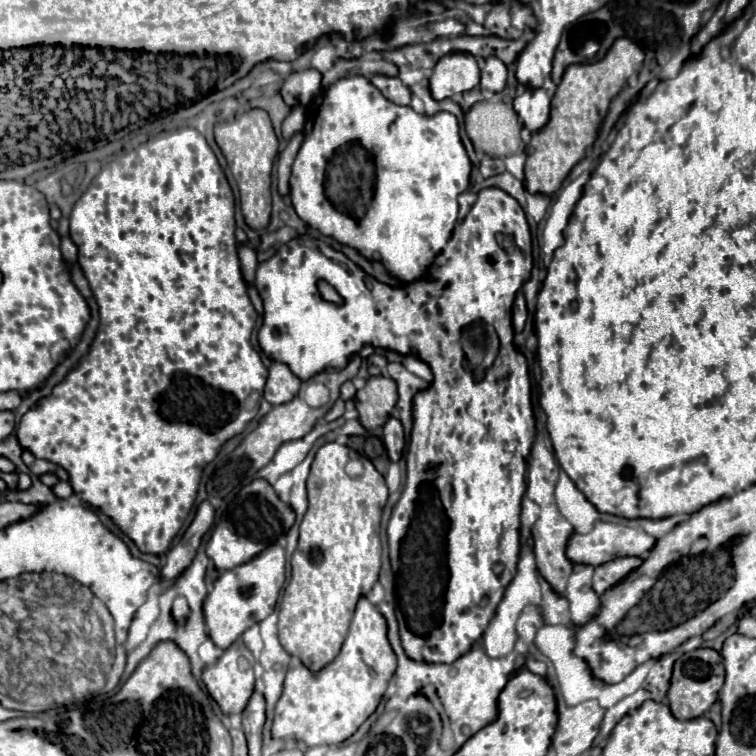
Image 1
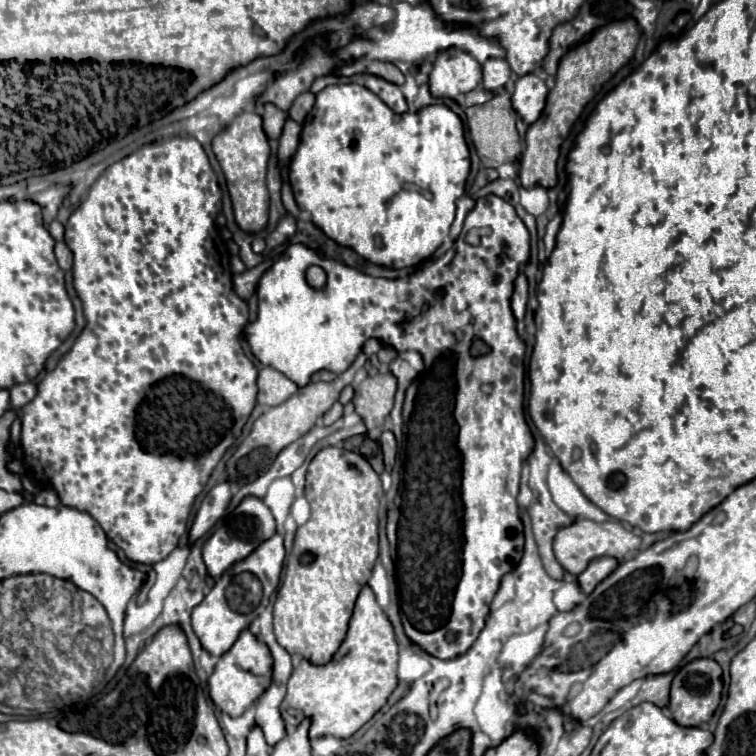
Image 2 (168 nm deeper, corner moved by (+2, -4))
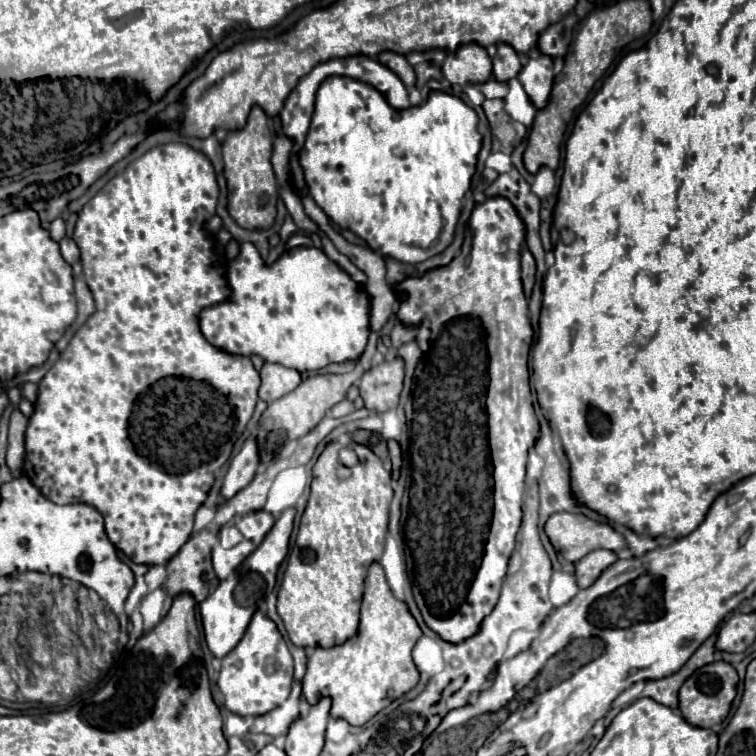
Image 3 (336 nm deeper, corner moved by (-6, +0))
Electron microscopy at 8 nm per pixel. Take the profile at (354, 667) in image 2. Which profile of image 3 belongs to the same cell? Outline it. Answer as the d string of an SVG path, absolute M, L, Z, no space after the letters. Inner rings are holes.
M374 562L368 568L358 632L342 646L314 650L302 678L302 698L308 704L316 704L320 698L330 696L332 718L344 718L352 726L364 726L390 702L418 684L420 676L412 662L412 648L420 636L422 632L416 620L406 604L394 598L382 566Z

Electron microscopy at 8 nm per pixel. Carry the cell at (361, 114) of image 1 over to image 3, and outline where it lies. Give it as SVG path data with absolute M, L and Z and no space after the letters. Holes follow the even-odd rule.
M332 76L332 78L326 78L316 92L316 108L314 108L312 124L310 124L306 142L304 142L298 158L300 158L300 166L304 170L304 180L308 184L310 196L316 198L316 204L326 212L326 216L332 222L336 222L340 228L352 230L356 236L366 240L372 250L376 250L384 256L396 258L406 264L418 264L422 260L442 252L452 242L456 222L458 222L460 210L462 210L462 198L470 190L470 180L476 170L476 156L480 152L480 140L482 140L482 136L478 132L476 112L456 96L450 96L444 92L432 92L424 104L412 106L406 110L396 110L396 108L390 108L386 98L376 88L370 88L370 84L362 84L360 80L350 80L344 76Z

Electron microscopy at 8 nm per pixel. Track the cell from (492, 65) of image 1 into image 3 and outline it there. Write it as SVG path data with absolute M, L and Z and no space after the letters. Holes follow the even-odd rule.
M500 44L498 46L498 52L492 58L492 64L494 64L494 78L498 82L508 82L510 78L516 78L520 68L522 68L520 56L508 44Z

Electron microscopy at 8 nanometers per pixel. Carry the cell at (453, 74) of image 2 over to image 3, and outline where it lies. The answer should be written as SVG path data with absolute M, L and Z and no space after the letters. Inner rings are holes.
M470 42L446 56L442 72L450 84L482 84L492 76L492 60L486 48Z

